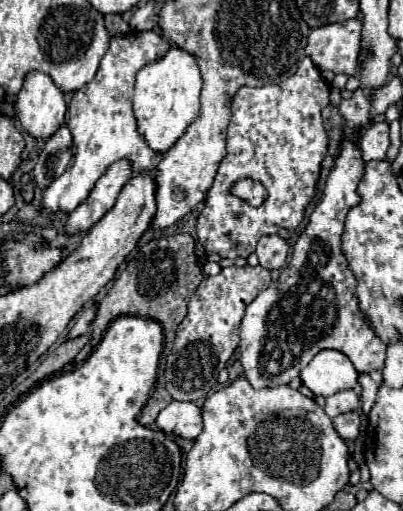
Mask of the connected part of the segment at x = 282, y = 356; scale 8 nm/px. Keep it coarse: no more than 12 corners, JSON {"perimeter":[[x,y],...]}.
{"perimeter":[[355,126],[277,284],[241,320],[241,364],[277,388],[325,348],[359,374],[387,344],[341,250],[365,174]]}

